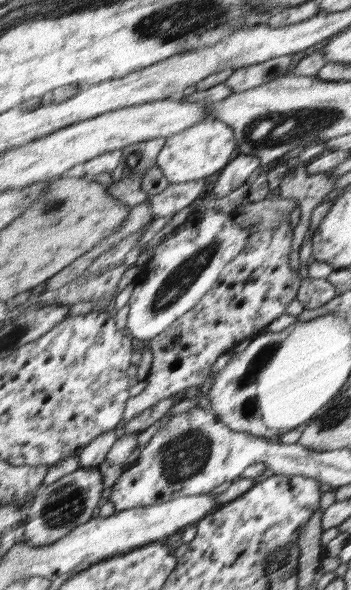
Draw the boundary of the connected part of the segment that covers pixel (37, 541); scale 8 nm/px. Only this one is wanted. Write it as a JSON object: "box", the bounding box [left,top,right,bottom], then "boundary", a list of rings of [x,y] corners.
{"box":[25,467,102,547],"boundary":[[[84,467],[66,474],[62,480],[52,486],[41,488],[30,508],[25,539],[36,547],[53,545],[62,540],[72,530],[90,521],[94,508],[98,506],[100,492],[102,492],[102,474],[96,472],[96,468]]]}

